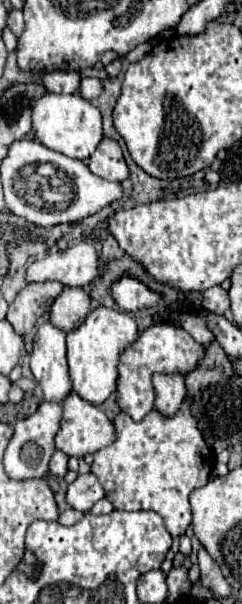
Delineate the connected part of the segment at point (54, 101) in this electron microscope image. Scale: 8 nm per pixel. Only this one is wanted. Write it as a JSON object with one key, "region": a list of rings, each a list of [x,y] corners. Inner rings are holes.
{"region":[[[45,94],[33,104],[33,130],[43,146],[75,160],[87,160],[103,140],[101,112],[81,96]]]}

